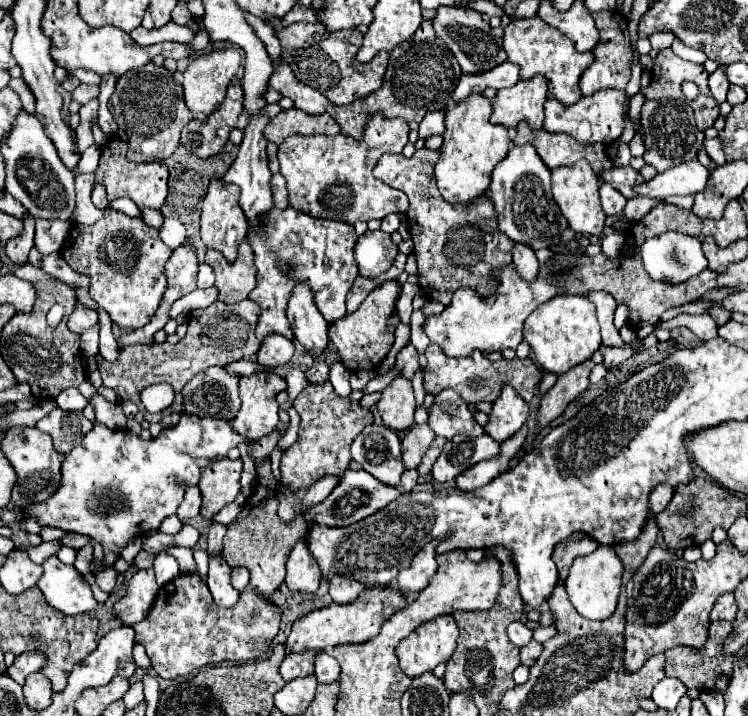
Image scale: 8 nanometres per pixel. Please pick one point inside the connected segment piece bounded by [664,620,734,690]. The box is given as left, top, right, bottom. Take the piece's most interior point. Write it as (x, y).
(700, 669)

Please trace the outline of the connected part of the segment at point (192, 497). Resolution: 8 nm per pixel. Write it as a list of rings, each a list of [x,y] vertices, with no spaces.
[[[190,486],[186,490],[186,496],[182,500],[182,504],[178,507],[176,513],[180,520],[194,518],[200,513],[201,508],[201,492],[198,486]]]

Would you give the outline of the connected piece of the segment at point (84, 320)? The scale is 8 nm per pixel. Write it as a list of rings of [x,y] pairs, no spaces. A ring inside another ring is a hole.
[[[80,302],[76,306],[76,310],[68,318],[68,328],[72,332],[76,332],[76,334],[82,334],[84,330],[88,330],[88,328],[92,328],[96,324],[98,324],[98,312],[82,306]]]

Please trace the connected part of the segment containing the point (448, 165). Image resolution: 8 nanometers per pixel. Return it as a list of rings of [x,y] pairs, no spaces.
[[[482,94],[468,96],[466,100],[460,100],[452,110],[446,112],[444,144],[440,148],[440,160],[436,162],[434,174],[440,194],[452,204],[470,202],[486,194],[494,166],[500,160],[504,160],[510,148],[508,130],[490,124],[490,114],[492,114],[492,102]]]

